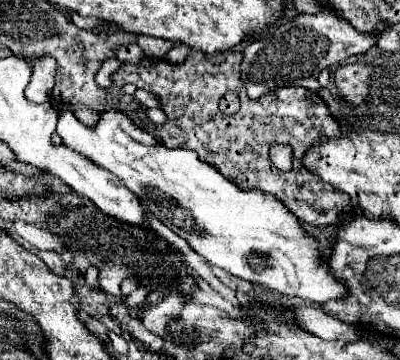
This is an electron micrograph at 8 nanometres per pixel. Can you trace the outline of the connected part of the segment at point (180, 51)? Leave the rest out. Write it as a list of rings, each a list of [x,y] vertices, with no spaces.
[[[175,45],[167,55],[165,55],[165,59],[169,61],[169,63],[183,63],[183,59],[189,55],[189,51],[187,51],[187,47],[185,45]]]

